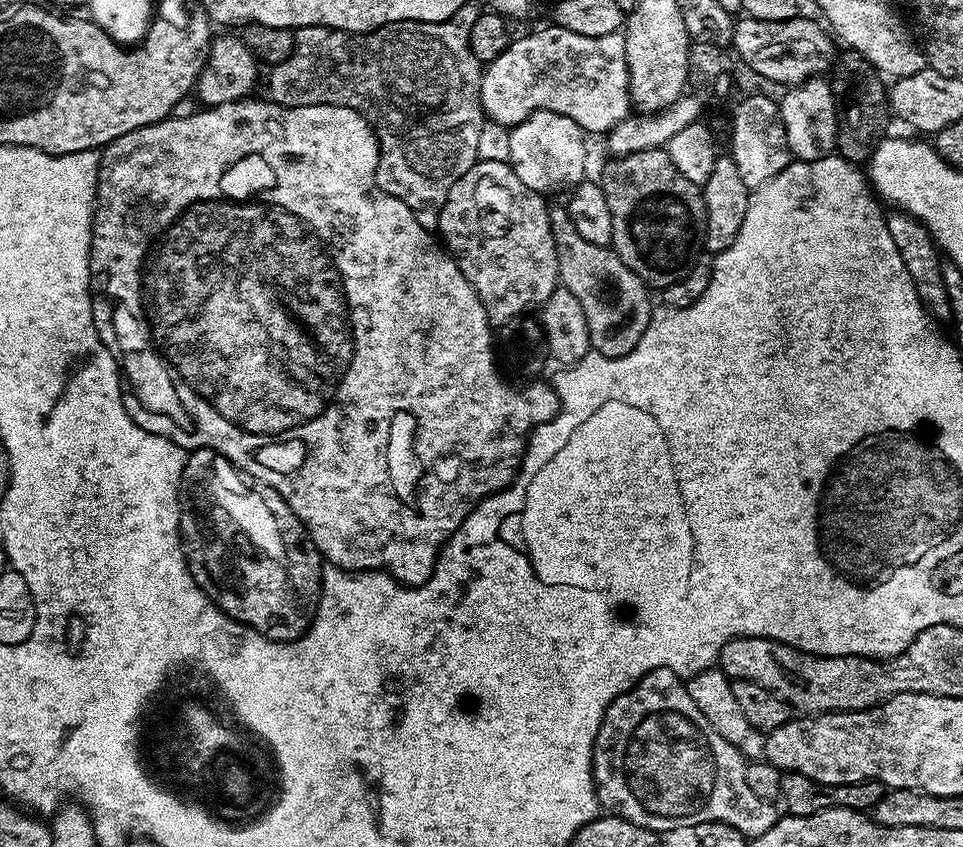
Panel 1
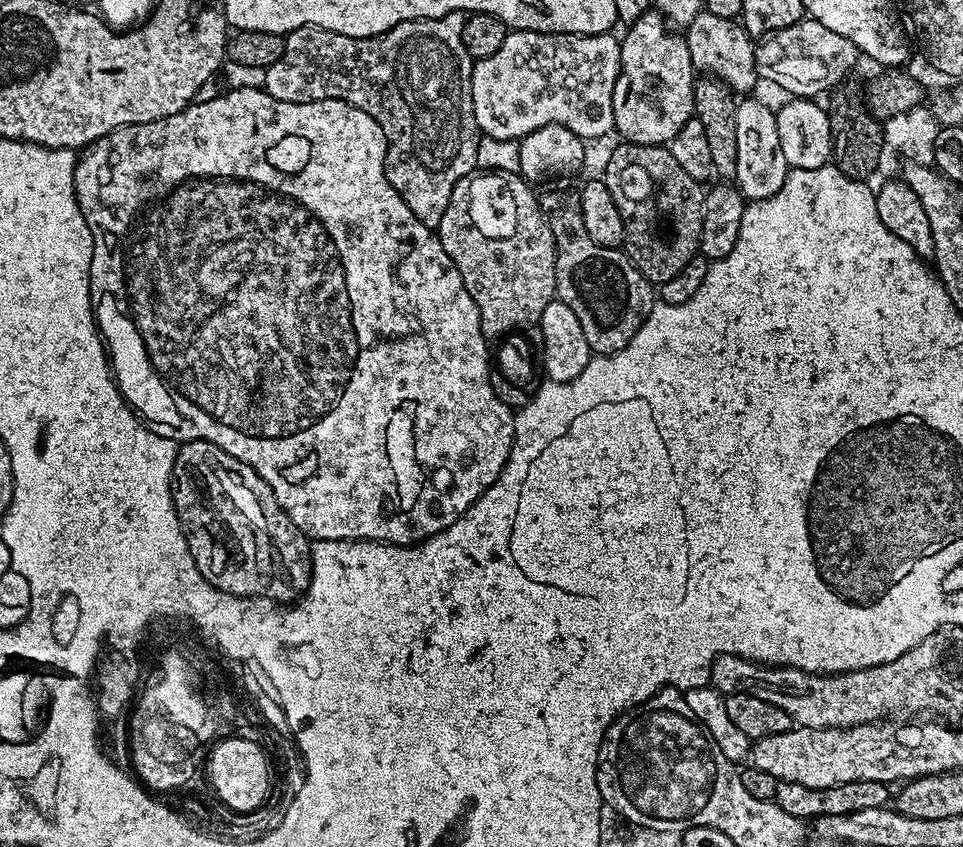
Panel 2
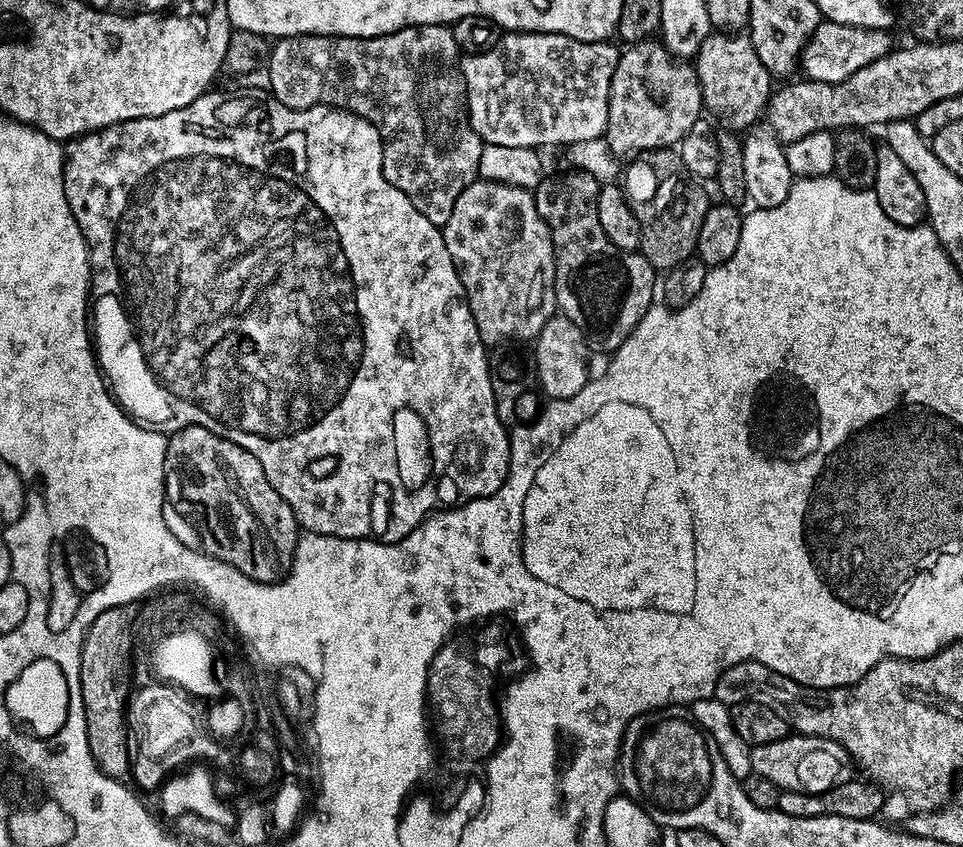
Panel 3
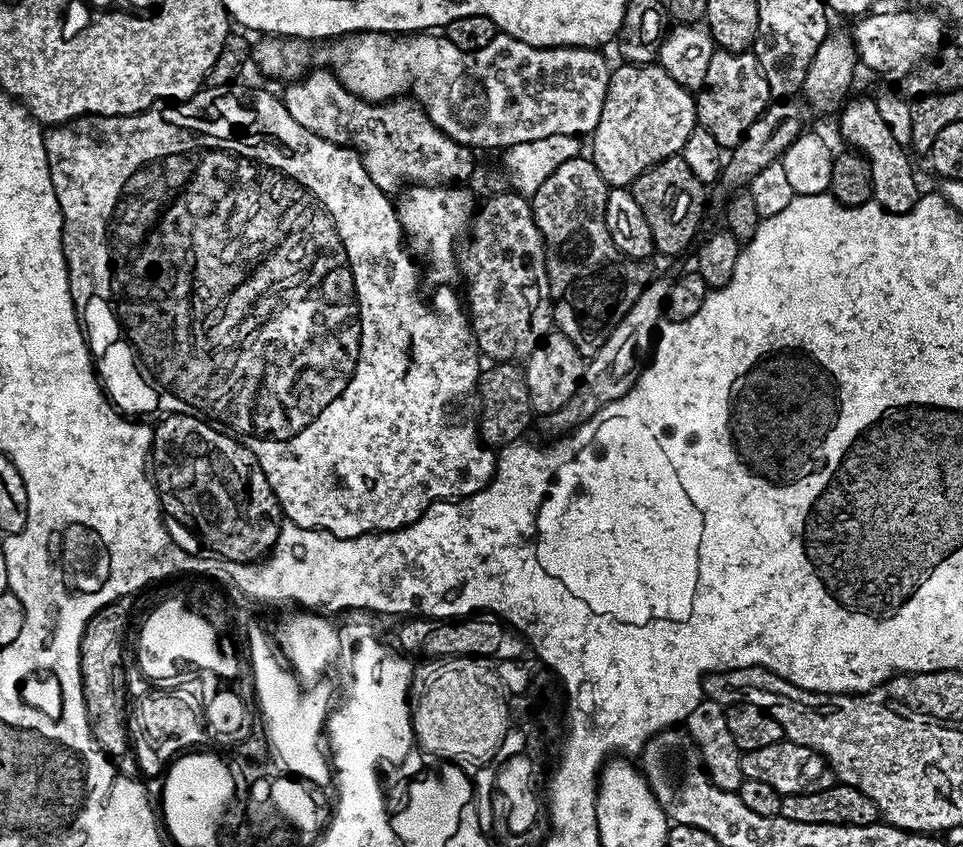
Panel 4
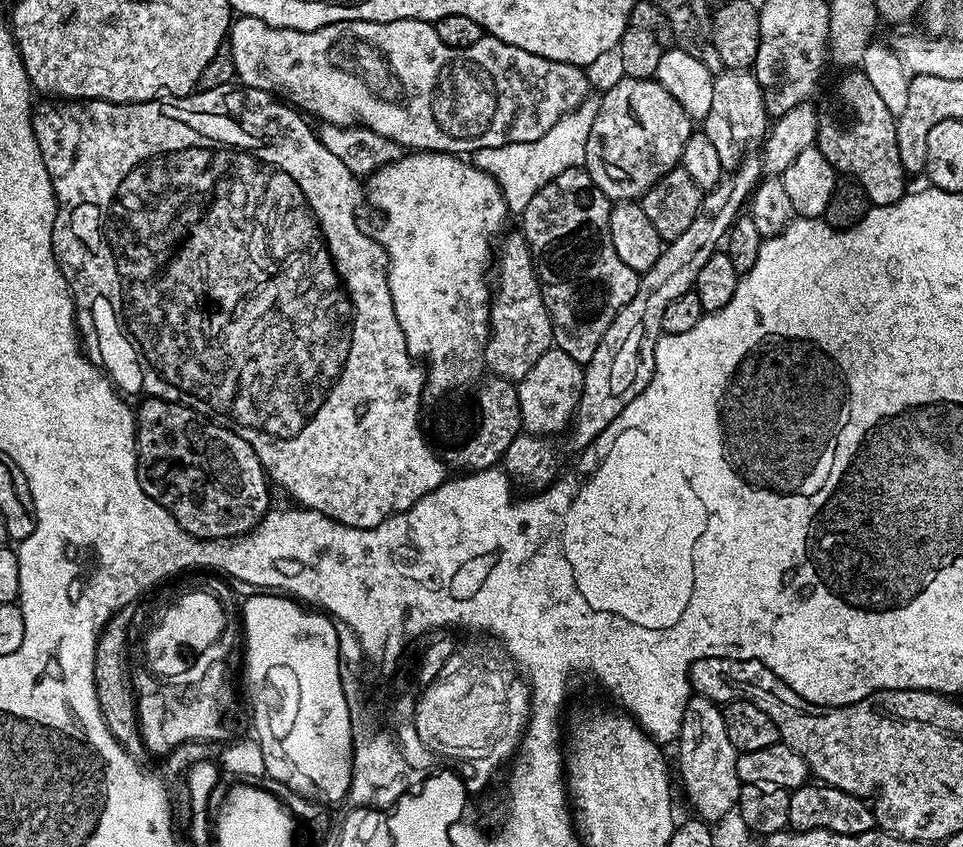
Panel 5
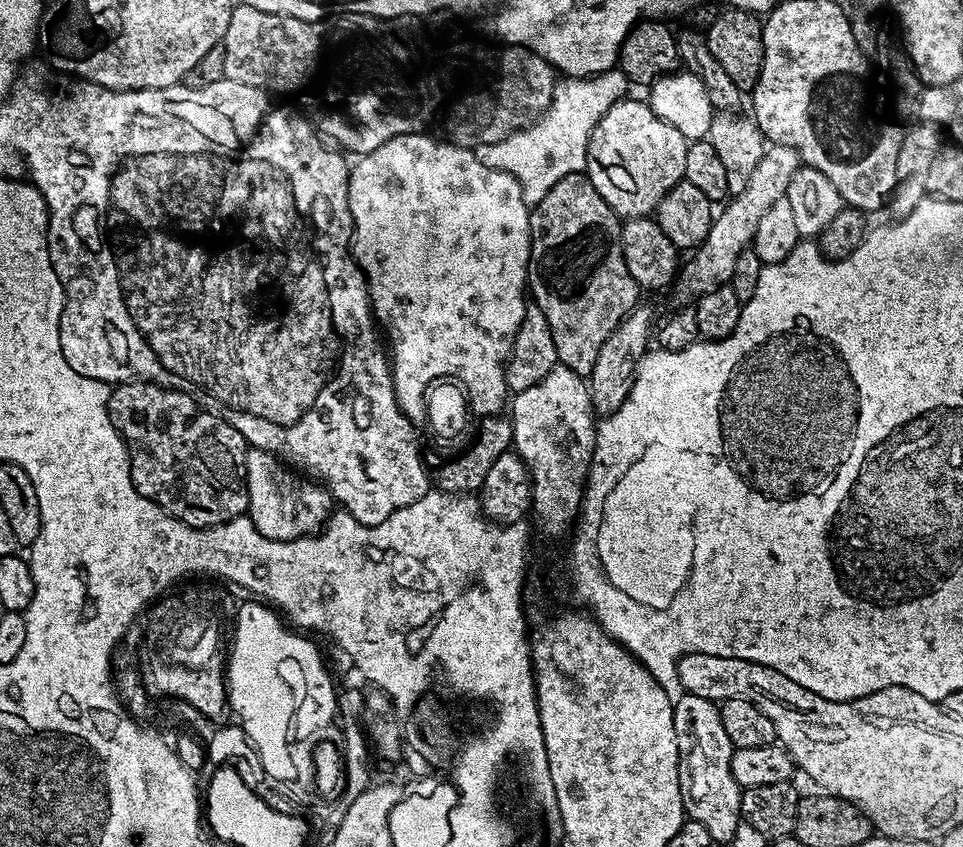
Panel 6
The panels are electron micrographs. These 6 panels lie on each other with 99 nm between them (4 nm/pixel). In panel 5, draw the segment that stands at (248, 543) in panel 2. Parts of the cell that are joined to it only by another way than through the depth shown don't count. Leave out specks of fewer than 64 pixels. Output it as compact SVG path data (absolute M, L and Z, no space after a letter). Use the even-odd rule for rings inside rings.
M151 398L143 402L134 412L136 469L142 490L198 540L247 536L270 511L270 481L250 442L185 404Z

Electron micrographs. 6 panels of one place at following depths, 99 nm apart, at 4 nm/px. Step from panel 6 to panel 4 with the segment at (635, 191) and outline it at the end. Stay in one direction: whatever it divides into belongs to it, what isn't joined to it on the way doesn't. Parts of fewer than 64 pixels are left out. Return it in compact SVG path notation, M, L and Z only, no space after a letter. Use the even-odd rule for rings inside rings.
M627 62L613 67L608 77L606 102L602 106L602 118L598 126L590 133L592 152L590 158L602 174L602 178L612 188L628 188L648 168L653 168L666 158L683 153L686 138L698 127L696 118L696 96L683 88L659 63L630 64Z

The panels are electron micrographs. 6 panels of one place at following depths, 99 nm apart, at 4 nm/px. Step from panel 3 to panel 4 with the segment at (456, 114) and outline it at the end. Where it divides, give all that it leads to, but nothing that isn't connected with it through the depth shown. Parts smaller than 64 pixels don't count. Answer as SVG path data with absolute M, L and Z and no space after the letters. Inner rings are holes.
M312 72L293 79L292 84L285 92L282 99L290 118L298 122L298 126L306 126L310 134L318 134L318 138L326 138L335 144L342 144L354 148L360 155L366 174L383 192L391 193L392 188L401 186L415 186L418 184L430 184L433 186L460 186L472 176L476 168L476 160L473 149L464 144L459 144L450 139L430 118L424 113L423 107L415 99L397 98L387 102L373 102L363 100L356 96L337 78L335 72Z

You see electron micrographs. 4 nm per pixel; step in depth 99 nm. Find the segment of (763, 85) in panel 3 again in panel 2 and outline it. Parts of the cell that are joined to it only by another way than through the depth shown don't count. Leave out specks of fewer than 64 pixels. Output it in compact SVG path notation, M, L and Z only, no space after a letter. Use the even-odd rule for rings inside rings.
M702 10L696 15L694 22L688 24L686 39L693 69L718 77L722 82L726 82L736 94L751 93L748 91L758 84L756 44L739 19L718 18L718 14L710 14Z

